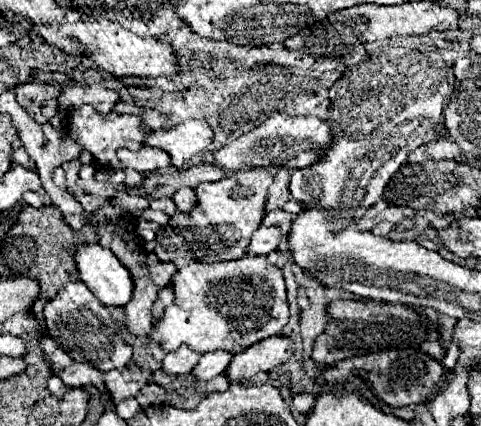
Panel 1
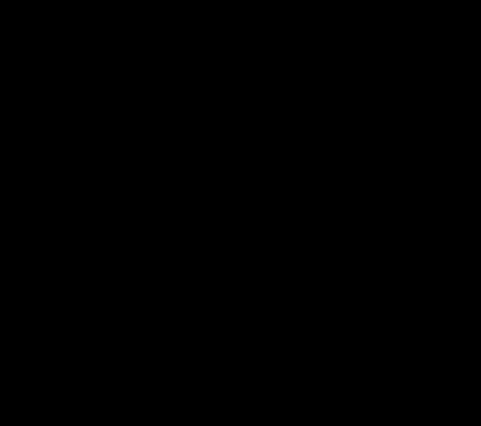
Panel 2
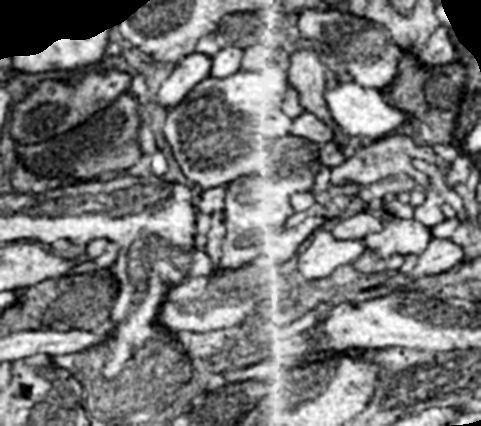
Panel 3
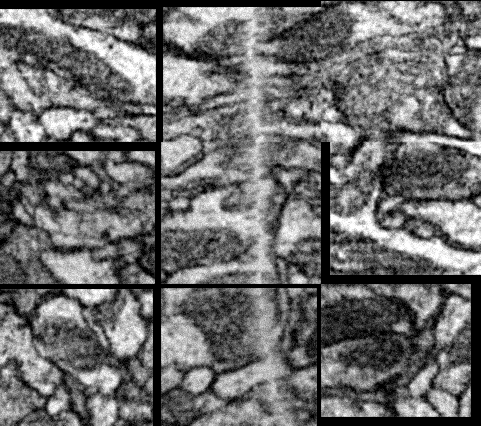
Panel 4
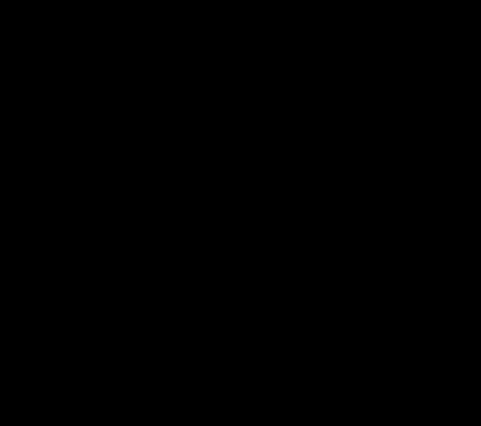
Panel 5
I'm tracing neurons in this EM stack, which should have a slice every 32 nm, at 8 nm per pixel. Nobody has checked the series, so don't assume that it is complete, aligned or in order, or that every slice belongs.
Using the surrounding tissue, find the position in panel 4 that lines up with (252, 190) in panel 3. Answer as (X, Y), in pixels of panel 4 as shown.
(223, 246)

